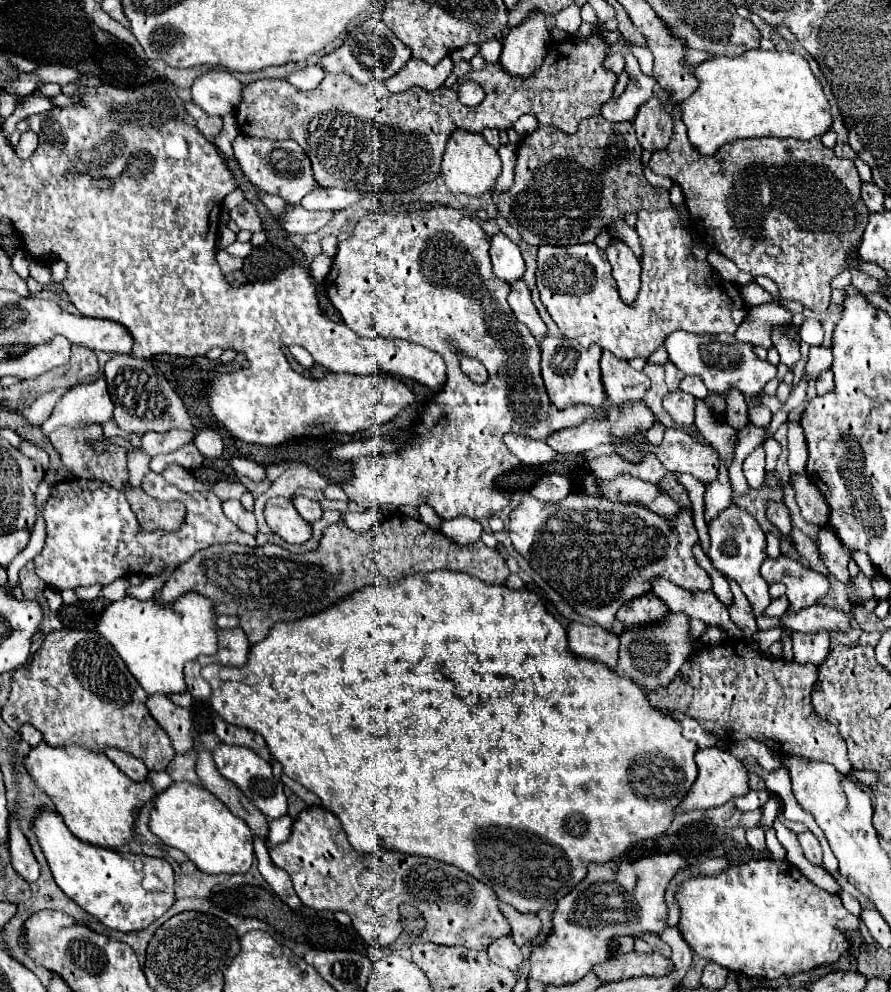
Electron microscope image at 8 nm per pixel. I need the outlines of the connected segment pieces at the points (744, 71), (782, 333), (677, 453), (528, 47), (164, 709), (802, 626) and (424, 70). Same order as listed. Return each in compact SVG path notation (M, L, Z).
M750 50L742 56L728 58L716 56L700 66L696 66L696 76L700 78L698 90L682 102L682 118L688 128L690 144L704 156L714 154L722 144L736 138L760 138L760 136L776 136L776 138L798 138L812 140L820 138L832 128L832 112L830 102L822 90L822 84L812 74L806 58L792 52L766 52L766 50Z
M782 326L772 328L772 344L778 350L780 362L786 364L788 368L791 368L794 362L801 357L798 342L788 338L788 334L786 334L786 330Z
M666 428L664 440L658 446L652 446L646 440L646 434L642 434L642 432L636 432L634 436L620 438L620 440L616 440L616 444L626 446L626 448L636 448L642 454L642 458L656 456L670 472L686 472L686 474L692 474L696 480L706 482L706 484L716 480L716 474L718 474L718 452L714 448L706 448L706 446L698 444L690 434L686 434L686 432L678 430L678 428Z
M532 10L528 18L520 26L510 28L504 38L500 64L512 76L532 76L542 64L550 44L552 36L546 26L546 14Z
M152 694L148 698L148 710L162 726L162 730L170 736L172 748L178 754L184 754L192 748L192 734L190 734L190 710L176 706L166 694Z
M808 606L798 612L790 610L782 614L782 628L788 634L794 632L820 632L820 630L848 630L848 618L844 612L826 606Z
M450 56L442 58L436 66L430 66L418 58L410 58L406 62L406 66L396 76L386 80L386 88L390 88L390 92L404 92L412 86L436 90L444 84L444 80L450 74L452 74L452 58Z

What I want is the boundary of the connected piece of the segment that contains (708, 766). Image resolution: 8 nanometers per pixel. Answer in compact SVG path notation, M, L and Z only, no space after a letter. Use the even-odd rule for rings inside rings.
M722 748L698 750L696 764L698 764L698 780L694 782L694 788L688 792L686 800L682 800L682 804L678 806L678 812L716 808L716 806L722 806L724 802L728 802L732 796L744 796L750 790L748 768L744 766L744 762L740 758L732 756L728 750L722 750Z

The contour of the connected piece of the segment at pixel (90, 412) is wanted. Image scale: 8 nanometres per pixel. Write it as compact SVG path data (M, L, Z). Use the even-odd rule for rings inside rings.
M104 378L90 384L78 384L66 390L66 394L54 406L52 416L42 424L42 434L48 436L62 426L62 414L72 414L72 426L84 426L108 422L112 418L112 410L114 406Z

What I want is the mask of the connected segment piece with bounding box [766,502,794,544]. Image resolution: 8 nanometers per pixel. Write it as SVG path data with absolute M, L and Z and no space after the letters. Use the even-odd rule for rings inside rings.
M768 502L766 506L768 506L768 510L766 510L768 520L780 530L780 534L782 534L790 544L794 544L794 538L792 538L792 520L790 520L790 512L788 512L788 508L784 506L784 502Z

